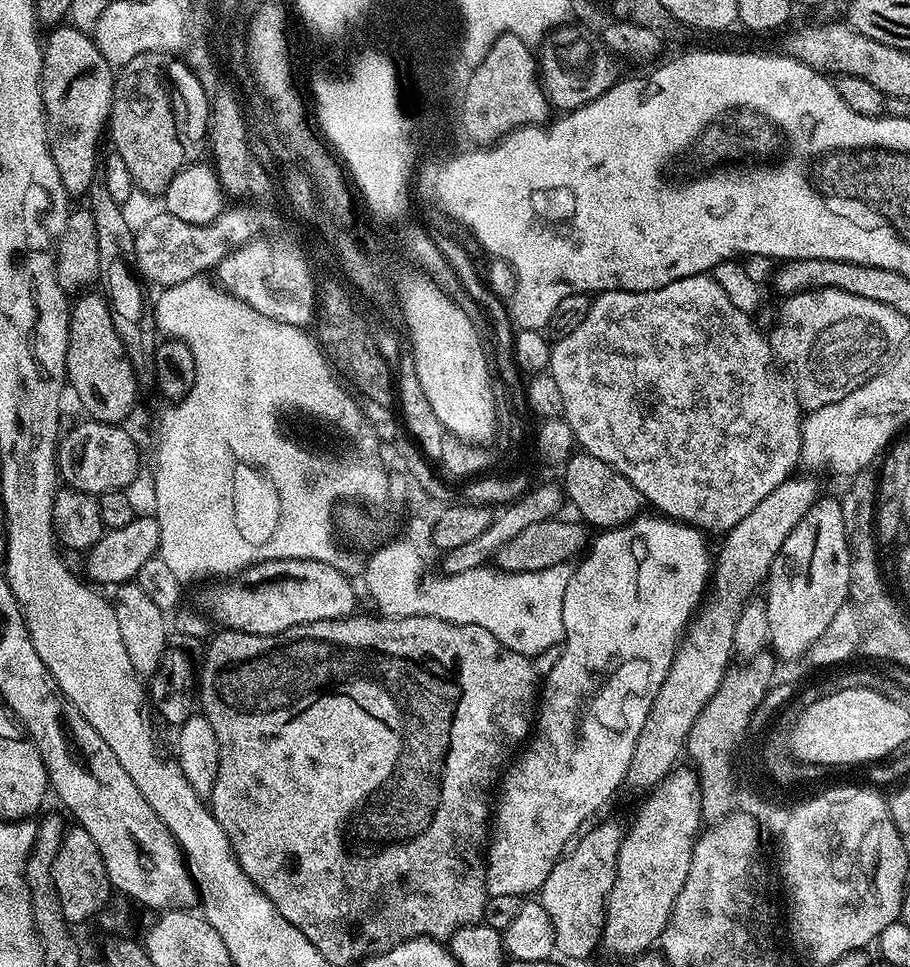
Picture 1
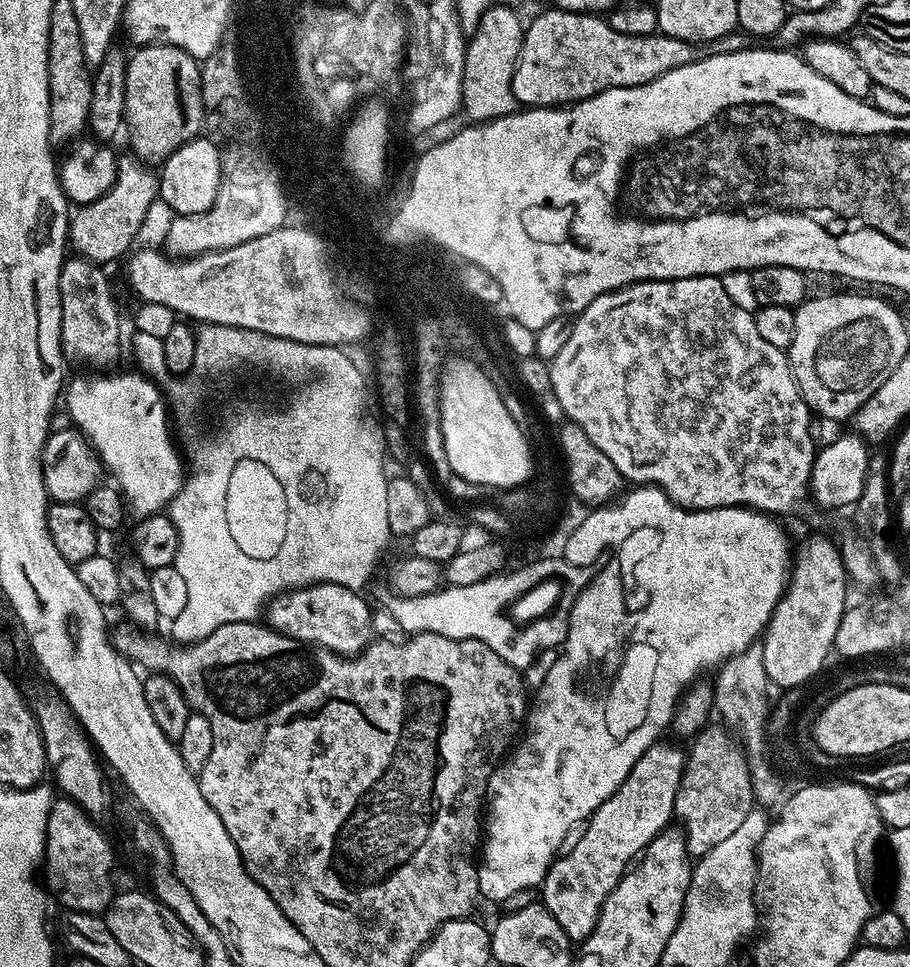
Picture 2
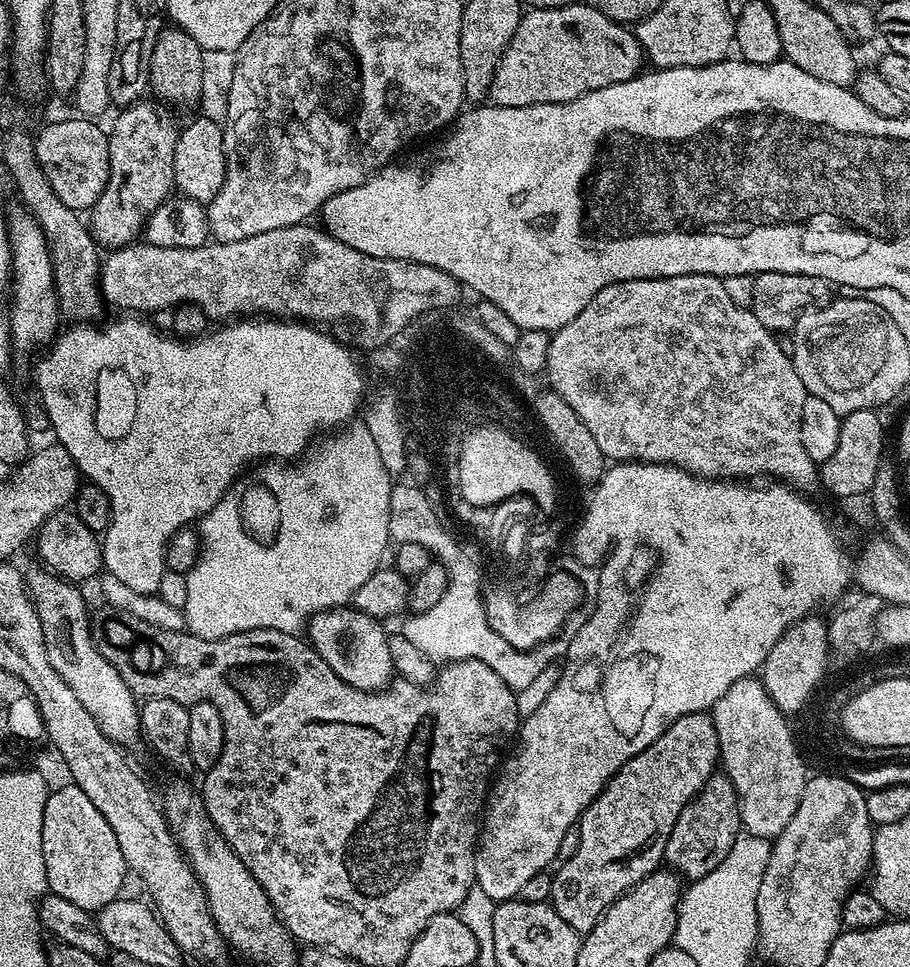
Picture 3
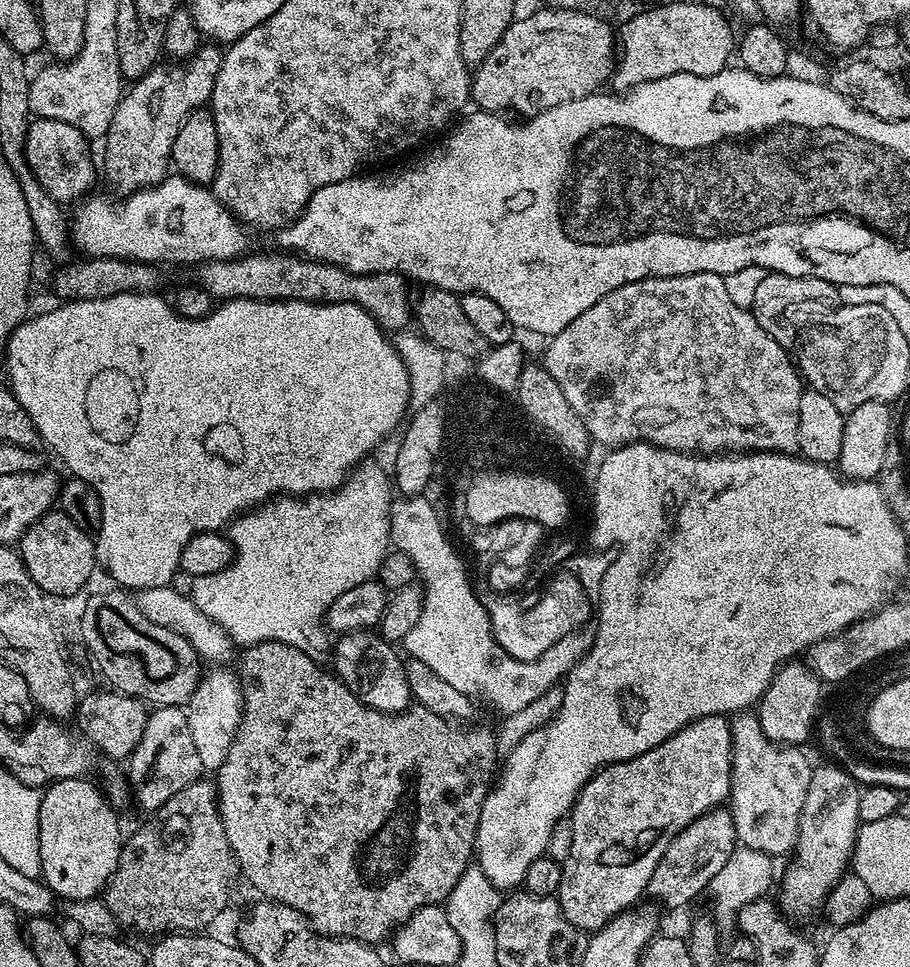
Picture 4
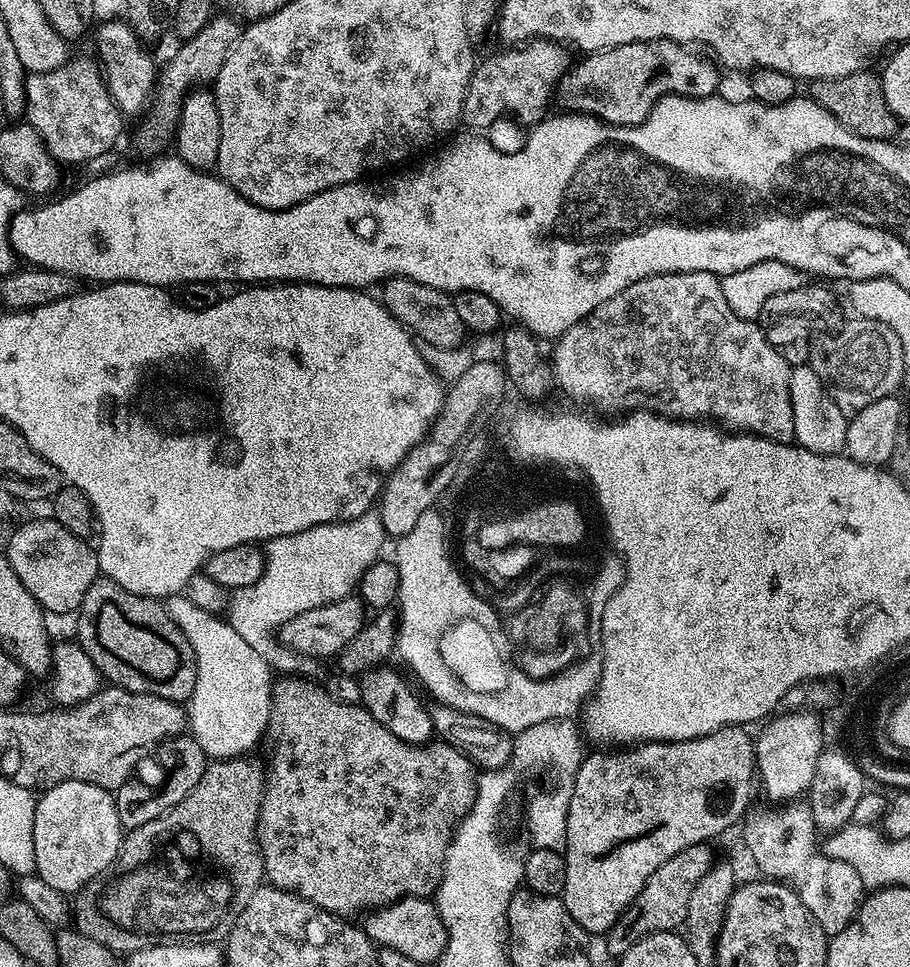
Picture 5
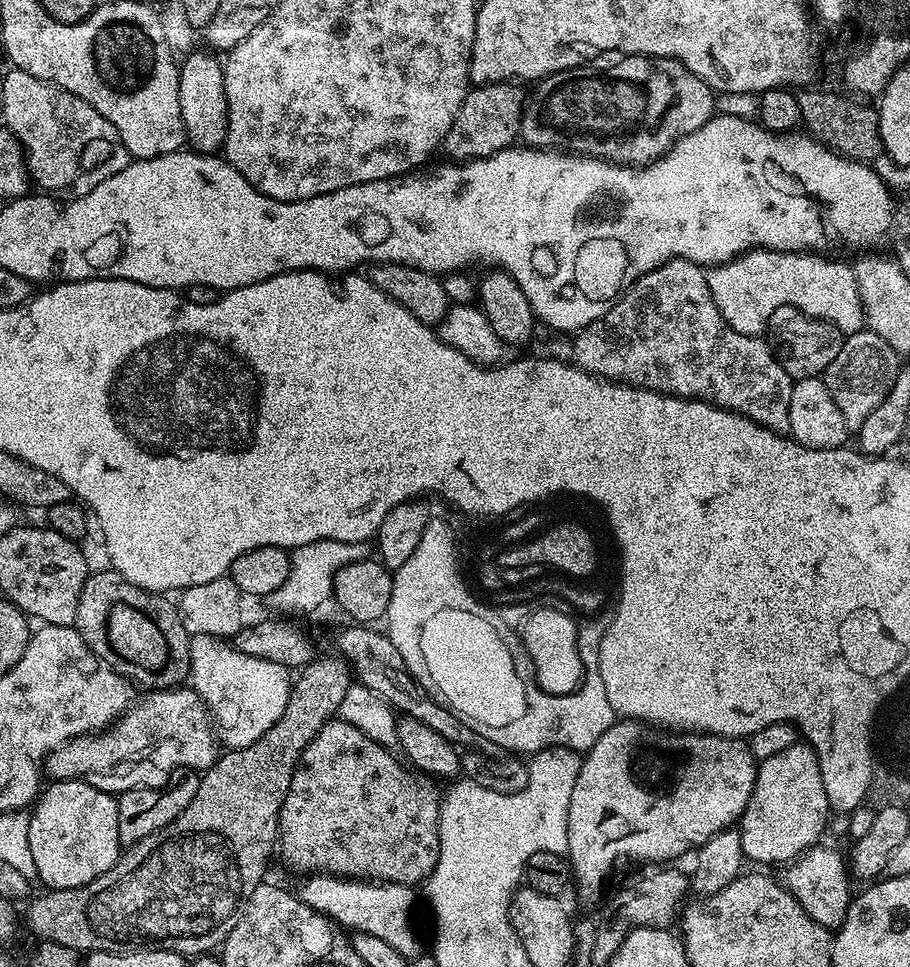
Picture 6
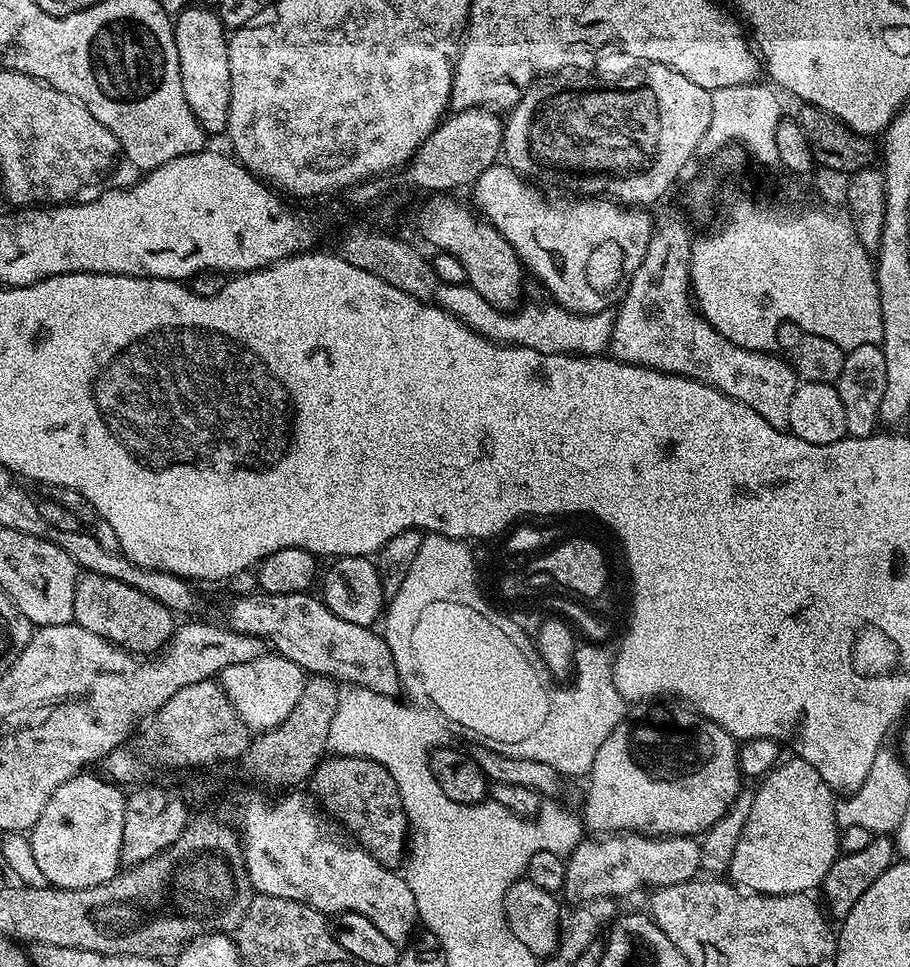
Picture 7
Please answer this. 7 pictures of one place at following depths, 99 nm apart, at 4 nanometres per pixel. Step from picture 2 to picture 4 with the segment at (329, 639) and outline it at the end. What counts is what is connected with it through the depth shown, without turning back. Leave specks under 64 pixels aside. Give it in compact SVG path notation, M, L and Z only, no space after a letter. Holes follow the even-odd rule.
M372 630L343 633L334 644L334 672L366 706L379 712L399 714L413 703L413 699L404 673L405 661L400 660L392 648L395 647L389 641Z

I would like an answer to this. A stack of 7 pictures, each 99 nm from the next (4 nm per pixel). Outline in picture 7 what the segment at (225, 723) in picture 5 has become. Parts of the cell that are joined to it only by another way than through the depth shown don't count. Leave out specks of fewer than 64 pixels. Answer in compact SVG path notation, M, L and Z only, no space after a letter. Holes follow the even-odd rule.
M265 654L254 662L242 662L242 666L230 666L220 673L218 683L226 690L234 710L249 730L257 733L276 728L294 710L298 697L302 695L306 673L284 656Z

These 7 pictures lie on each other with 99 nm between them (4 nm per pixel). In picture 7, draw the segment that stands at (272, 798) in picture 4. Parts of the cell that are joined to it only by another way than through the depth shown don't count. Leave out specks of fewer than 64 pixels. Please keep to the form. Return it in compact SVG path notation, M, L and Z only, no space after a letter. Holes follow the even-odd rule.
M329 755L327 758L321 760L320 765L312 771L310 777L311 784L312 788L310 787L310 792L314 797L315 803L359 847L366 849L378 863L395 869L405 859L406 845L410 840L408 819L404 813L404 807L400 801L398 786L394 782L394 778L390 778L390 774L378 762L367 760L366 758L358 758L357 756Z

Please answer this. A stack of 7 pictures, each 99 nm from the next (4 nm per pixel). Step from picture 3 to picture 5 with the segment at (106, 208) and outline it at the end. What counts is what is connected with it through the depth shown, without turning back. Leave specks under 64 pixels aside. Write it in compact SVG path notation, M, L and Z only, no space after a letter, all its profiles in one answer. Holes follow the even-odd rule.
M213 15L212 20L206 22L206 26L202 26L202 30L194 34L194 38L183 41L179 45L181 48L159 69L154 99L150 104L149 114L151 114L148 119L139 121L140 129L136 132L136 148L148 155L145 157L152 158L165 151L164 139L167 136L169 139L176 131L184 97L193 89L200 90L211 85L218 78L218 70L222 70L222 65L226 63L229 48L239 40L242 31L241 25L236 25L235 15L224 15L228 16Z

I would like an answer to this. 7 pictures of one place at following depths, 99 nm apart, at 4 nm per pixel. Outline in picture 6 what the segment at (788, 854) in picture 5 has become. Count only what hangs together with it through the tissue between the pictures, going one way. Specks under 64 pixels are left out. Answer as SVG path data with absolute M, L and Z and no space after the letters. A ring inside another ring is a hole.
M824 847L809 848L803 856L787 865L783 869L782 883L788 893L800 903L802 910L806 910L806 914L810 914L814 922L818 922L818 926L835 930L842 926L852 905L853 881L850 879L850 869L845 857L840 857L832 848Z

